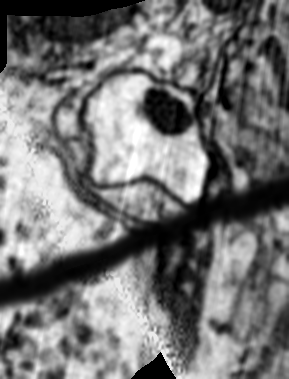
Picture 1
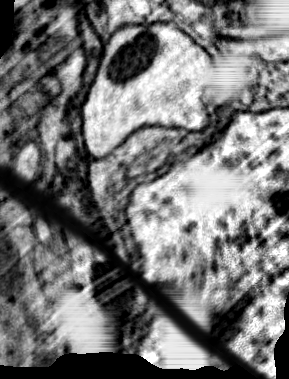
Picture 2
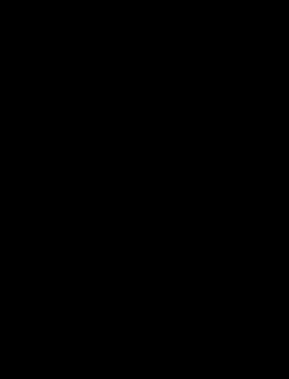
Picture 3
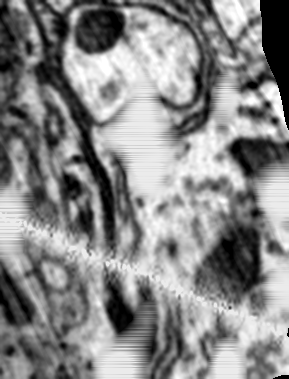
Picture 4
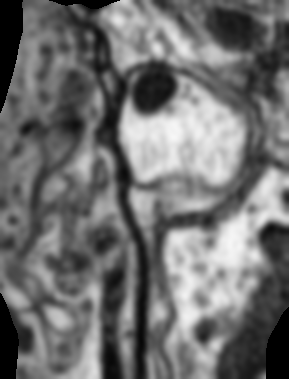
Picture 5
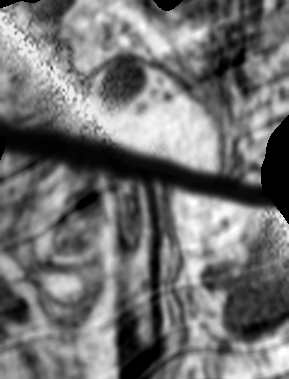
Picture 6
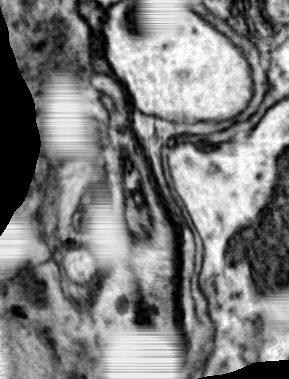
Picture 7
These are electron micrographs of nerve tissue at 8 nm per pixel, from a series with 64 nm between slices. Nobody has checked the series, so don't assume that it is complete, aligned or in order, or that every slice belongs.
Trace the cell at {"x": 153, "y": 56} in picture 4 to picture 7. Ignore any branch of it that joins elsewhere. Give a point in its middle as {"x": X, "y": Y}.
{"x": 174, "y": 69}

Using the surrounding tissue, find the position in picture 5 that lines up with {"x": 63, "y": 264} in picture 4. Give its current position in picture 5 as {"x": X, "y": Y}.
{"x": 63, "y": 308}

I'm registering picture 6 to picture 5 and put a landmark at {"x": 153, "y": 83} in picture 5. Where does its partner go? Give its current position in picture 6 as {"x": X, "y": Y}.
{"x": 122, "y": 79}

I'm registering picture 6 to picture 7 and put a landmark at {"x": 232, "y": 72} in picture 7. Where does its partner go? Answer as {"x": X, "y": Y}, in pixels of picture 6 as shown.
{"x": 203, "y": 147}

